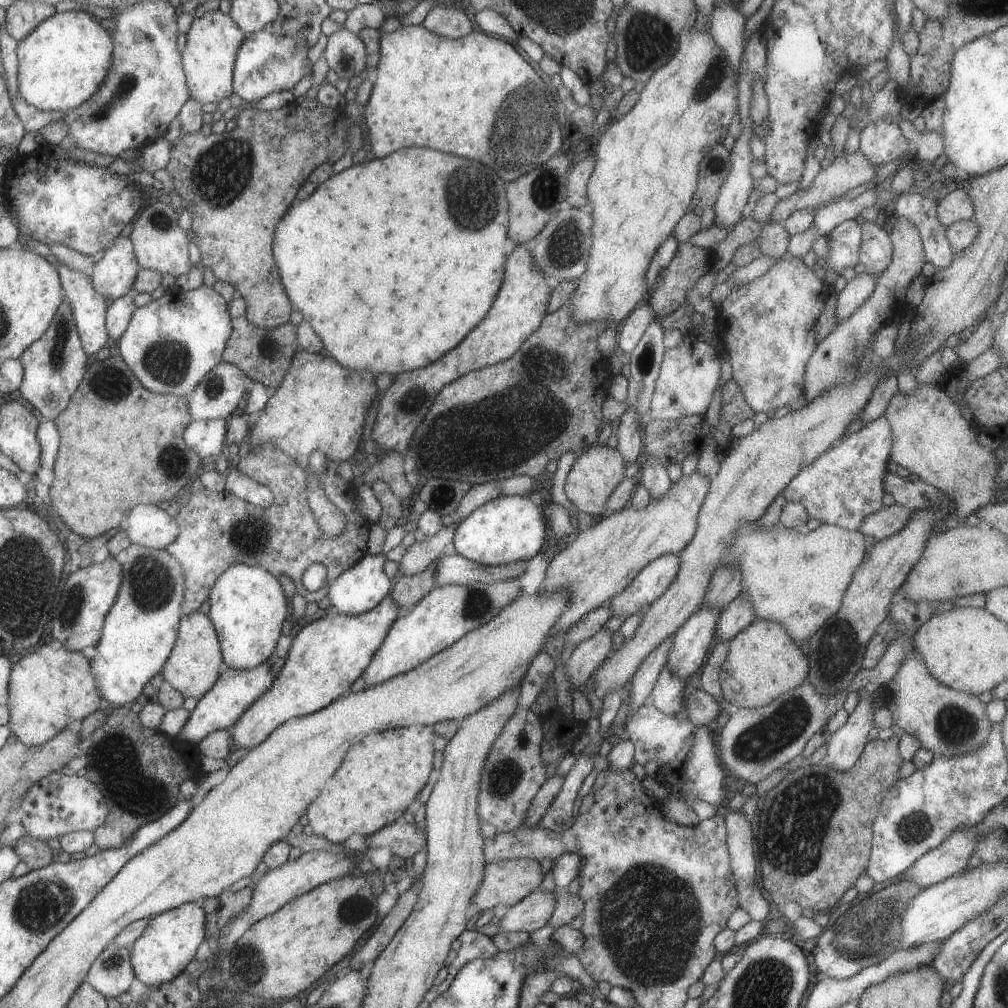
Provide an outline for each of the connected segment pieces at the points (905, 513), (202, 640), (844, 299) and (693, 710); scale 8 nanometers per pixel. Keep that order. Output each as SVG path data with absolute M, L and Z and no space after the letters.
M894 503L890 506L883 506L879 511L866 516L857 530L863 536L873 536L881 540L891 535L897 534L912 517L912 509Z
M197 611L188 615L181 615L173 648L163 663L161 672L165 680L165 687L175 689L183 698L192 696L199 699L217 680L221 662L223 659L220 644L208 615Z
M867 272L854 274L852 279L847 280L844 288L838 291L834 326L865 302L865 299L872 294L875 283L875 277Z
M703 687L691 692L685 698L684 706L689 721L698 727L709 727L720 713L720 702L717 702L717 699L707 693Z

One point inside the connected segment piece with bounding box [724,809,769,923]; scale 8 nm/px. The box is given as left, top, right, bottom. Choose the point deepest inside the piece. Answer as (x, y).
(738, 840)

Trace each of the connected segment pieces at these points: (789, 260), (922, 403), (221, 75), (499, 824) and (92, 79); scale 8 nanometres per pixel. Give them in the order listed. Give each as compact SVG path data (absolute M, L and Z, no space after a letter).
M783 256L767 272L732 288L716 307L716 331L724 354L729 357L732 379L754 413L783 412L803 392L804 366L816 347L815 325L829 296L828 284L805 259Z
M918 384L915 392L909 396L901 396L898 392L892 397L883 416L889 421L892 434L892 445L889 457L895 464L903 466L919 479L928 482L939 489L954 503L955 512L959 520L975 512L979 507L991 503L996 496L996 472L1000 462L987 447L977 443L975 430L971 428L960 413L960 408L953 402L943 388L938 385Z
M219 9L193 18L186 34L186 45L180 54L189 97L203 105L207 102L218 103L222 98L231 96L235 57L247 35L233 22L229 13Z
M542 650L533 657L520 682L515 712L503 725L485 759L479 781L476 813L481 823L495 826L497 832L506 833L522 826L524 816L539 787L545 782L545 765L539 756L542 740L541 720L529 709L544 686L555 662Z
M55 11L18 42L16 55L18 93L23 100L39 110L68 112L83 104L104 81L112 63L112 40L110 32L101 27L100 20L87 11Z

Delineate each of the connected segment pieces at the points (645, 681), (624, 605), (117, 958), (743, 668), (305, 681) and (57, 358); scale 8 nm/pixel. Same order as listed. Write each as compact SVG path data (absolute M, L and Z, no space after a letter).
M674 632L667 635L667 638L656 644L655 648L639 663L632 676L632 685L628 698L631 709L629 713L649 702L650 692L658 674L668 662L668 650L672 644L673 637Z
M667 553L658 556L648 562L629 583L629 586L622 590L617 596L614 596L607 604L608 609L612 610L613 615L621 615L622 619L630 614L637 612L642 606L649 606L656 598L659 598L667 590L667 587L673 582L679 570L680 556L677 553Z
M111 942L92 962L83 982L90 984L105 998L115 998L127 992L129 984L135 978L130 961L130 947L118 947Z
M755 619L740 630L728 644L728 653L721 664L718 679L722 697L737 708L762 707L780 694L804 684L808 660L799 645L778 622Z
M385 595L367 612L346 615L332 609L308 622L292 638L284 665L268 691L248 706L234 728L229 729L232 750L257 746L287 719L311 714L342 697L352 682L362 676L393 621L400 615L407 615L413 607L409 604L400 607L391 595Z
M63 300L55 311L47 330L21 353L23 374L19 392L47 421L53 421L69 404L71 395L77 390L91 357L86 354L75 328L75 321L68 305Z

